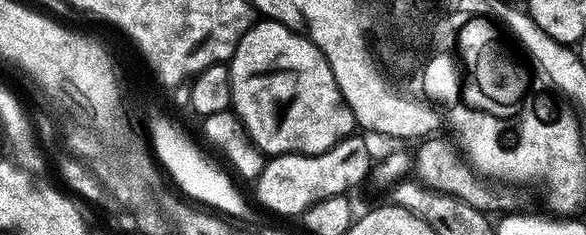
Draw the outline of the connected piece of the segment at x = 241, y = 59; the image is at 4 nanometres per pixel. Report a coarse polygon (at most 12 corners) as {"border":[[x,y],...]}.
{"border":[[258,19],[228,60],[232,111],[270,157],[355,132],[327,58]]}

